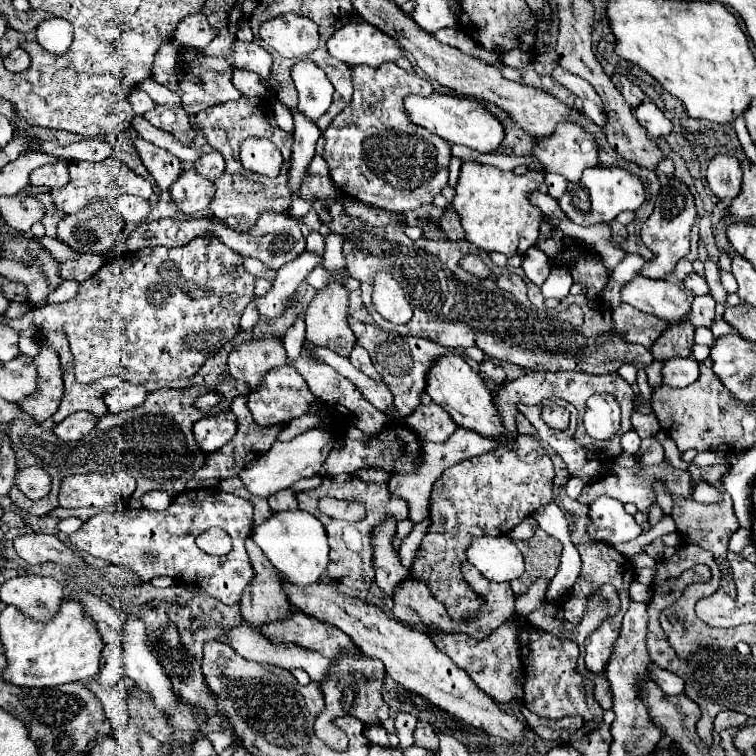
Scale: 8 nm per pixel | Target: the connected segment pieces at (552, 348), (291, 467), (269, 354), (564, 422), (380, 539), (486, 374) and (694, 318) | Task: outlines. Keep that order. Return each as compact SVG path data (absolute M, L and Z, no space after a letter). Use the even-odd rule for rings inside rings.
M314 199L312 207L316 209L320 223L330 227L330 233L342 235L342 239L344 239L342 249L344 249L344 255L346 255L346 261L348 261L346 271L352 279L360 281L362 301L364 301L366 309L374 317L376 325L380 325L386 331L394 331L394 333L404 335L404 337L406 335L424 337L424 339L442 343L444 347L450 347L450 349L458 349L458 347L466 349L466 347L476 345L490 359L508 361L508 363L520 365L520 367L530 369L530 371L552 371L552 373L556 373L556 371L582 371L582 373L598 375L598 373L612 373L624 363L630 363L636 369L640 369L640 367L644 367L646 359L652 361L650 351L646 351L642 345L630 345L620 335L614 335L612 309L608 305L600 305L600 307L590 305L586 309L584 323L580 327L574 327L574 325L558 321L554 317L542 315L536 309L528 309L522 303L518 303L514 299L514 295L502 291L496 285L496 277L502 273L502 269L496 267L492 261L488 261L488 267L492 269L492 277L486 279L486 281L482 281L482 279L470 275L468 271L460 269L458 261L464 255L474 253L474 249L476 249L468 241L450 243L450 241L430 241L430 239L424 239L424 237L412 241L404 235L404 225L402 223L390 223L386 227L370 227L368 223L362 223L360 219L350 219L348 215L342 215L342 203L338 199ZM378 271L386 271L404 289L406 299L408 299L408 303L414 311L414 317L408 323L394 325L394 323L386 321L384 317L378 317L378 311L372 303L372 285L374 285L374 277L376 277Z
M310 429L310 431L298 435L296 439L288 441L288 443L276 441L274 447L270 451L266 451L266 455L260 455L258 459L254 459L254 463L250 463L250 467L244 467L238 477L242 479L244 487L252 495L266 499L266 497L270 497L282 489L292 487L292 483L296 483L302 477L316 475L334 445L336 445L336 435L332 435L332 431Z
M264 337L258 341L246 341L228 357L230 375L234 379L246 381L250 391L258 387L266 371L272 367L286 365L286 351L282 347L280 339Z
M546 405L546 407L542 407L542 411L540 411L540 417L544 419L544 423L548 425L548 427L552 427L552 429L566 429L568 427L568 421L570 421L570 411L566 409L566 407L562 407L562 405Z
M388 515L382 525L372 529L372 567L376 571L376 583L386 593L392 595L402 579L410 573L402 563L398 563L398 551L392 545L392 537L396 535L396 519Z
M486 359L486 361L480 363L480 375L488 383L496 383L496 385L500 385L504 381L504 378L506 378L504 369L496 365L496 363L492 363L490 359Z
M710 295L694 297L692 303L692 313L690 313L690 323L692 327L712 327L716 315L714 315L714 299Z

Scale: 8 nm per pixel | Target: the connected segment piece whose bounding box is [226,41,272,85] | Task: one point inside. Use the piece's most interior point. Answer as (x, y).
(251, 57)

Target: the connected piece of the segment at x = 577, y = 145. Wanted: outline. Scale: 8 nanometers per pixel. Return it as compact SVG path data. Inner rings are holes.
M560 123L554 135L536 141L532 157L542 163L544 171L564 175L574 183L578 183L584 169L600 163L596 139L576 123Z

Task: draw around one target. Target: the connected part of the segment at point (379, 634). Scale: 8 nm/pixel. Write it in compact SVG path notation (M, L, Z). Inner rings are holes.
M320 579L310 587L298 587L290 581L282 581L282 583L292 607L324 623L330 623L340 631L344 631L346 635L350 635L364 655L372 659L380 659L384 663L386 673L398 685L410 691L416 691L418 695L432 701L436 707L448 711L450 715L458 717L460 721L464 721L474 729L486 731L492 737L500 737L508 743L516 743L524 737L524 723L514 715L504 713L498 707L498 703L490 699L484 691L478 691L478 687L474 687L474 681L466 675L466 671L462 671L454 661L450 661L448 655L438 651L438 647L432 643L432 639L426 633L402 625L394 617L386 615L378 605L364 603L352 595L344 595L330 581Z

